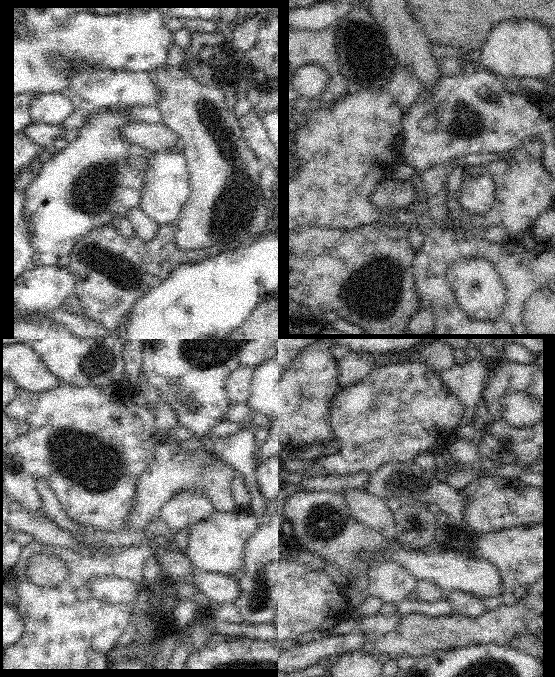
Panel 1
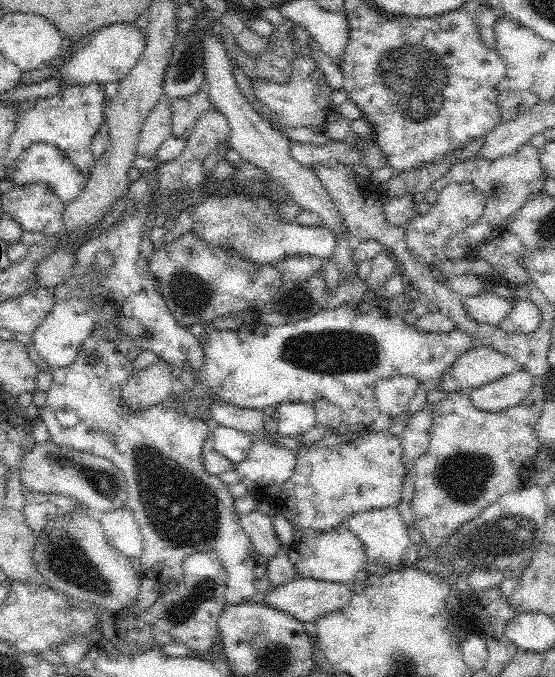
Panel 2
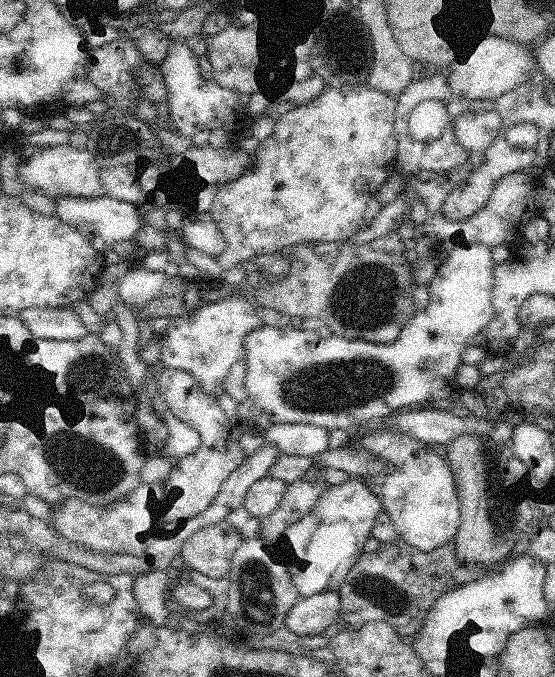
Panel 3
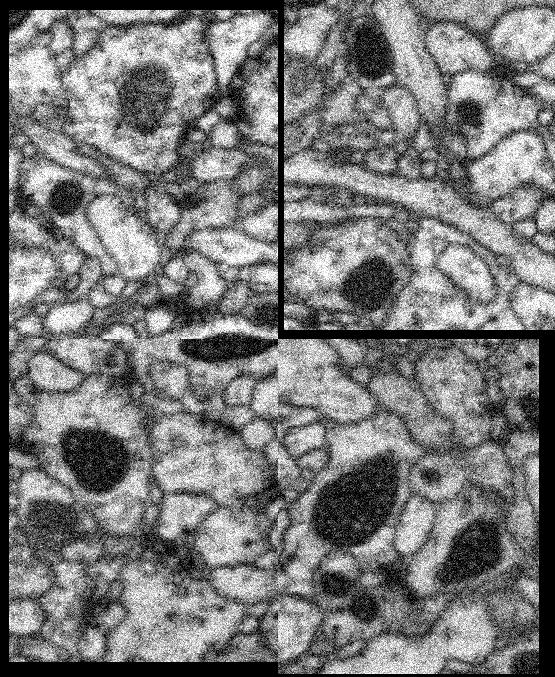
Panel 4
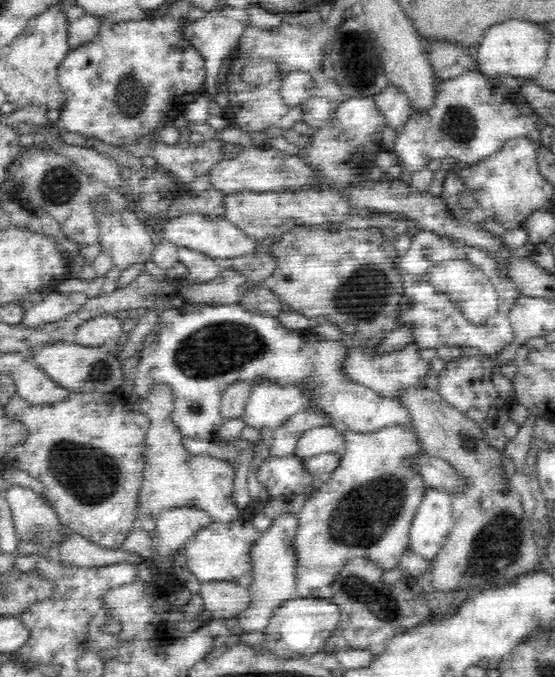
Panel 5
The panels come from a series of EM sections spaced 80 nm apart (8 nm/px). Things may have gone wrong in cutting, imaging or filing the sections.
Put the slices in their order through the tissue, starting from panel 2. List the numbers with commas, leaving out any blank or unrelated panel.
2, 4, 5, 1, 3

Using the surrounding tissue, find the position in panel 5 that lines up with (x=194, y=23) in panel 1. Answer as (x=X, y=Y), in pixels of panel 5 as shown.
(x=458, y=354)

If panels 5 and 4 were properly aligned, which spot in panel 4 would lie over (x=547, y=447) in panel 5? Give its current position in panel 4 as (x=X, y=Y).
(x=530, y=444)

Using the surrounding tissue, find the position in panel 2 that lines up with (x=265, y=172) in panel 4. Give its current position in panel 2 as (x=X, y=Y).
(x=298, y=162)

